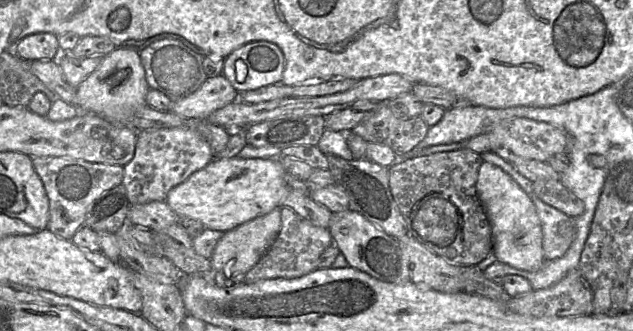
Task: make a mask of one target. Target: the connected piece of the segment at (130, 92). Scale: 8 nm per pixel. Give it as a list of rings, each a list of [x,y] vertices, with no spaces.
[[[116,48],[104,56],[101,64],[76,88],[76,107],[80,113],[94,113],[114,124],[130,126],[132,116],[148,106],[146,95],[149,89],[139,53]]]

